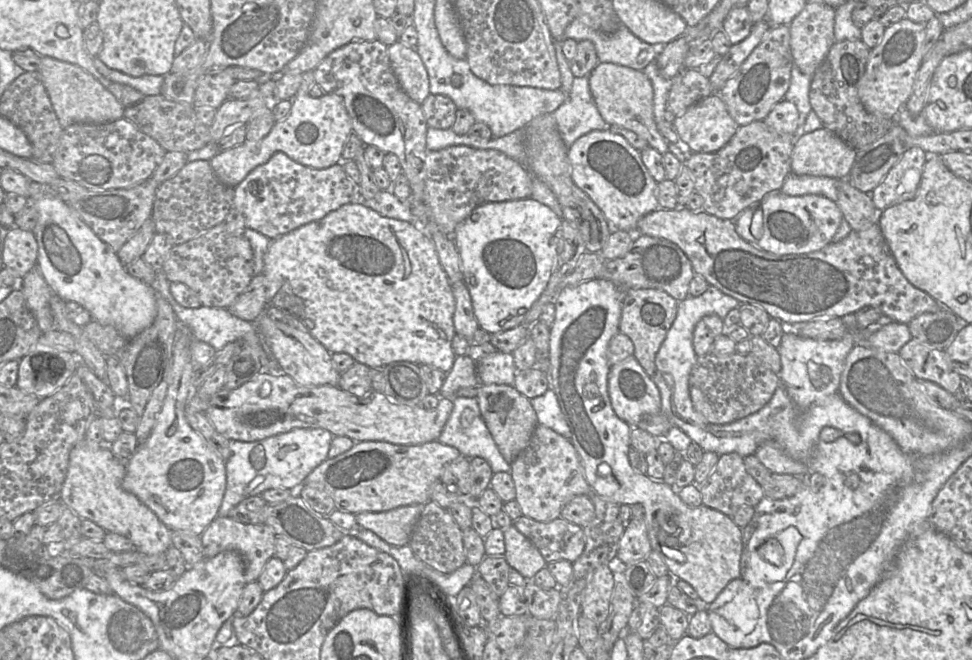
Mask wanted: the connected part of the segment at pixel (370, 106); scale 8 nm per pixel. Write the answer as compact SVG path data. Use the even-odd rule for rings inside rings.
M379 39L372 41L354 40L350 43L332 51L315 69L315 81L326 93L340 95L351 118L353 131L359 136L364 145L374 145L384 153L395 154L401 164L402 172L405 173L411 195L414 199L423 200L425 192L425 157L426 138L428 124L421 104L411 99L402 89L393 72L388 46Z

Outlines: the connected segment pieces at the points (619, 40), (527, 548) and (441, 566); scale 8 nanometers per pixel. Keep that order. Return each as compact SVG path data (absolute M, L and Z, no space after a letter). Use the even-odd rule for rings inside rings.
M580 19L572 20L565 29L564 38L577 42L591 41L599 62L619 64L636 70L643 70L661 50L634 35L622 22L613 33L604 33L585 25Z
M512 524L501 528L504 533L505 553L509 566L518 571L528 581L532 581L538 571L547 566L539 550Z
M428 501L416 520L408 542L414 555L441 573L451 573L466 563L462 530L449 510Z

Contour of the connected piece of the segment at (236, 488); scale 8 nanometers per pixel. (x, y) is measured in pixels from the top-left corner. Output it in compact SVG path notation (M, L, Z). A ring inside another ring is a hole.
M295 428L289 432L277 434L263 440L242 442L230 440L230 457L225 462L226 487L218 517L227 517L238 503L251 496L258 496L268 489L298 490L305 478L328 458L334 435L322 428ZM256 446L262 446L266 455L265 465L255 469L249 454Z

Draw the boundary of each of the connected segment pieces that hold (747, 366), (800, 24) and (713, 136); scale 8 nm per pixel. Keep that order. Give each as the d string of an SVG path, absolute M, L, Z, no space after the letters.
M751 353L697 356L689 376L689 392L694 409L711 424L723 425L747 417L762 409L772 398L781 381Z
M807 3L788 25L793 64L813 76L834 39L835 9L823 3Z
M719 92L691 105L673 122L680 139L693 153L712 153L724 147L739 125L730 116Z

